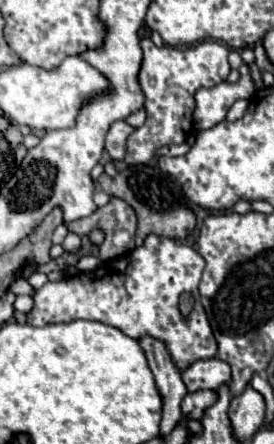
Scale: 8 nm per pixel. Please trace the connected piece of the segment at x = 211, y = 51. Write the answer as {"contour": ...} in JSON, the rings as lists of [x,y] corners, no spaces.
{"contour":[[[142,39],[140,47],[144,51],[144,59],[142,59],[142,69],[138,75],[140,87],[146,95],[146,103],[144,109],[148,113],[148,119],[142,127],[138,127],[130,137],[128,137],[128,149],[126,149],[126,157],[124,161],[128,165],[140,165],[140,163],[148,163],[154,157],[154,151],[162,145],[170,145],[170,143],[184,143],[190,129],[192,129],[192,113],[194,113],[194,93],[202,87],[214,87],[218,83],[222,83],[228,77],[228,49],[218,43],[218,41],[200,41],[198,45],[180,49],[180,47],[156,47],[150,39]]]}

